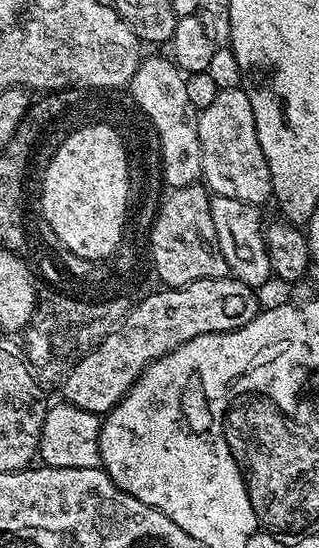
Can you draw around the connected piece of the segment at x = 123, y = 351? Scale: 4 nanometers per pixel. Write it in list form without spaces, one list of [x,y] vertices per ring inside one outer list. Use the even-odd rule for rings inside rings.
[[[233,277],[201,279],[200,281],[192,281],[183,287],[155,292],[146,300],[140,300],[128,314],[124,325],[116,328],[102,345],[88,352],[83,359],[79,359],[72,370],[66,372],[60,383],[62,386],[61,398],[80,409],[88,409],[88,413],[99,417],[105,416],[107,411],[112,410],[129,393],[132,385],[150,364],[155,363],[160,357],[172,353],[172,349],[184,345],[184,341],[192,341],[192,337],[200,337],[208,333],[235,331],[248,325],[248,321],[255,319],[260,310],[258,295],[259,292],[255,288],[244,285],[244,281]]]

